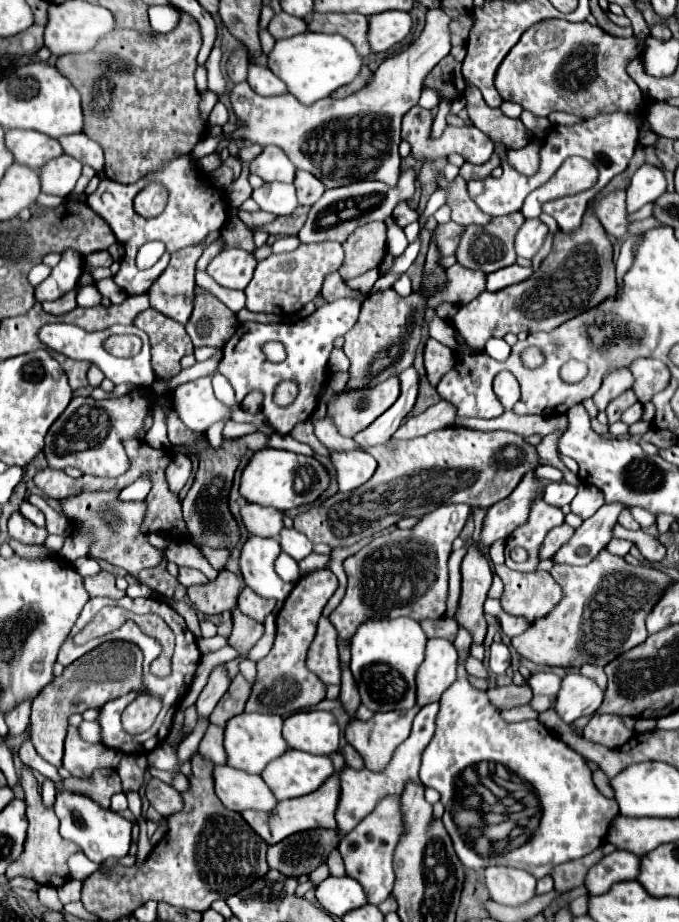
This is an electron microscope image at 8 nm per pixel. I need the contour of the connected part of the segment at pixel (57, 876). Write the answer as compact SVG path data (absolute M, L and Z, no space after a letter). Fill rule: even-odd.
M23 769L21 787L25 789L25 803L27 803L27 821L29 821L27 839L25 839L21 857L7 867L5 875L7 875L7 879L19 877L19 875L21 877L29 877L29 879L35 879L39 885L47 885L47 887L55 887L57 889L57 887L65 885L71 879L71 873L69 873L69 867L67 867L67 859L73 853L77 853L79 847L59 835L59 819L55 817L55 811L51 807L43 805L43 799L41 799L41 793L39 793L39 785L37 785L31 769Z

